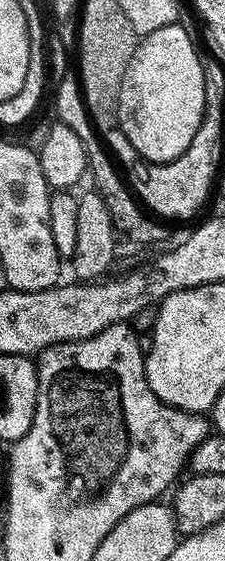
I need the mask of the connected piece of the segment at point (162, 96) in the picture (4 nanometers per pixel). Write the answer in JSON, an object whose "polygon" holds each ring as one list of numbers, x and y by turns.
{"polygon":[[182,23,165,25,156,31,145,34,135,44,128,67,122,76,120,99,118,100,118,125,124,131,128,143,134,151,148,161,171,161,186,150,192,143,192,135,202,125,202,116,206,113,206,88,204,79,207,70,202,70,202,61,198,58,198,49]]}

